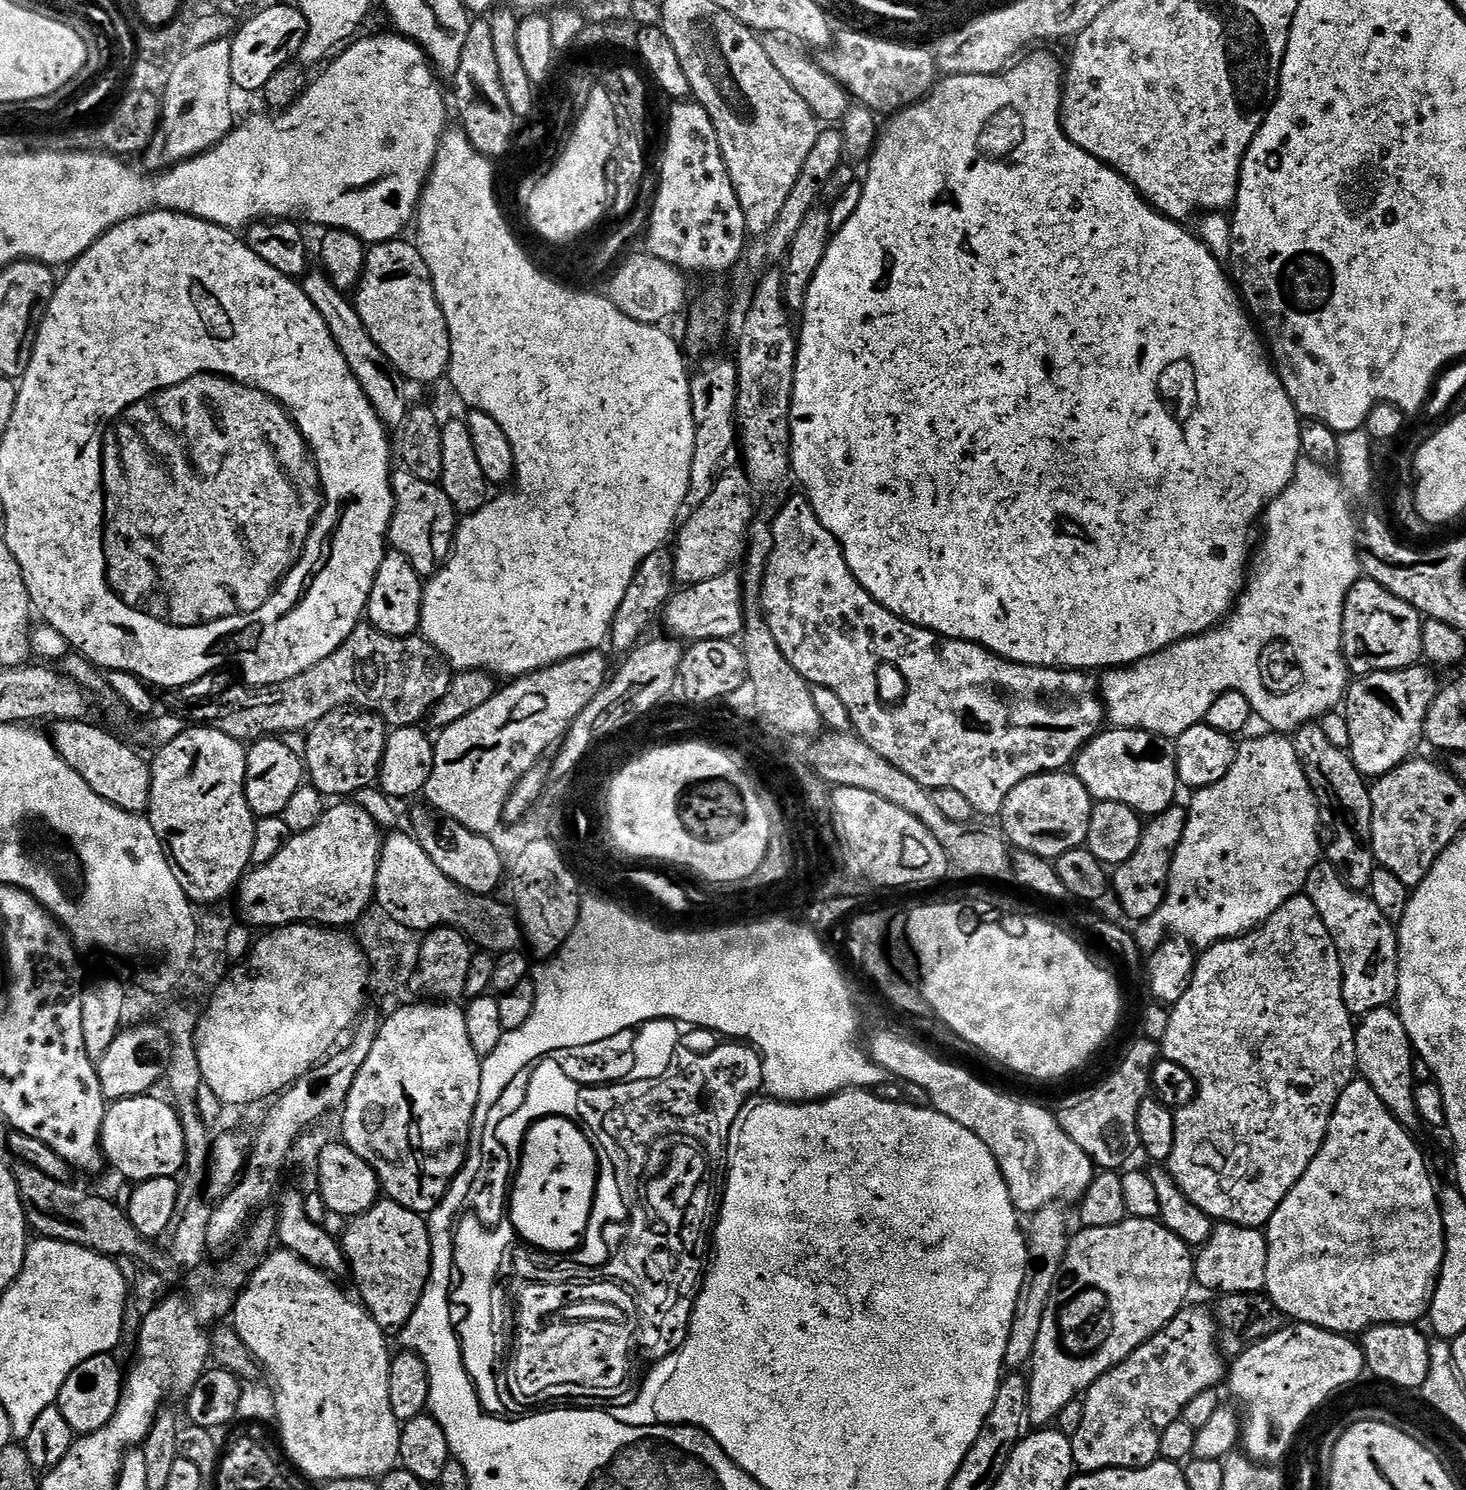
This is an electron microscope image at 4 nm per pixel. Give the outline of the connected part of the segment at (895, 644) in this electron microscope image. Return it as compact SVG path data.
M789 495L785 499L781 509L772 522L772 537L774 546L768 554L768 566L764 570L764 595L762 603L768 617L770 634L774 634L774 642L782 650L786 662L802 674L812 686L826 686L826 690L834 690L838 698L850 710L850 722L852 732L860 737L870 750L882 754L886 762L898 766L905 774L910 774L914 782L918 782L926 789L949 788L959 790L970 801L973 813L984 816L999 817L1002 806L1006 802L1006 794L1031 776L1037 776L1040 772L1059 772L1067 769L1075 761L1076 755L1088 745L1096 736L1100 735L1106 724L1106 709L1104 701L1098 695L1098 684L1095 679L1091 680L1089 673L1084 670L1061 670L1058 668L1035 668L1029 664L1016 664L1012 660L1004 660L996 656L981 644L971 644L969 640L951 640L949 636L939 636L928 628L920 628L916 624L906 622L901 616L895 616L890 610L883 608L862 585L856 581L850 566L846 562L840 543L822 526L822 522L816 516L812 503L807 495Z

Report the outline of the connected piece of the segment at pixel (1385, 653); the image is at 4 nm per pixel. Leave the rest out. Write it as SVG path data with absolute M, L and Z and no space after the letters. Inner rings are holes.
M1361 578L1344 603L1342 646L1349 673L1357 677L1370 672L1398 671L1419 665L1424 654L1424 620L1410 602L1390 594L1378 582ZM1357 672L1357 673L1356 673Z

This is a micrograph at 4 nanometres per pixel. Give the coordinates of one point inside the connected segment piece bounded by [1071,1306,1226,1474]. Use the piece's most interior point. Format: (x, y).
(1126, 1412)

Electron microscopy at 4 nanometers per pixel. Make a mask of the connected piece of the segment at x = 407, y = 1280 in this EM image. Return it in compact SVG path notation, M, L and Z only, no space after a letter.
M382 1198L370 1211L353 1217L347 1223L342 1247L347 1267L350 1272L352 1268L356 1288L360 1291L359 1299L385 1335L397 1335L413 1316L432 1272L432 1238L425 1217L421 1213L402 1207L400 1203Z

